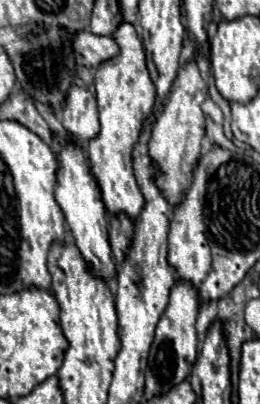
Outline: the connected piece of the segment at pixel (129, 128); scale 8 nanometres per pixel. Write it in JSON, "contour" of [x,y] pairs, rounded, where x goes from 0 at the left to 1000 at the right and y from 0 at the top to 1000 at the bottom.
{"contour":[[[469,47],[431,92],[462,116],[462,131],[369,166],[362,215],[385,280],[385,329],[338,349],[338,394],[354,408],[354,428],[385,458],[408,517],[431,532],[477,522],[500,542],[523,542],[554,512],[554,488],[508,423],[508,364],[523,359],[546,324],[546,300],[592,270],[600,225],[562,171],[554,116],[523,82],[523,67]]]}

